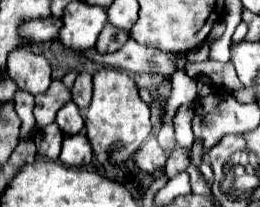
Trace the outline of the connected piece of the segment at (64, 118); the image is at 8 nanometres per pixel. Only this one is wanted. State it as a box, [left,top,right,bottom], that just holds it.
[56,101,84,135]

